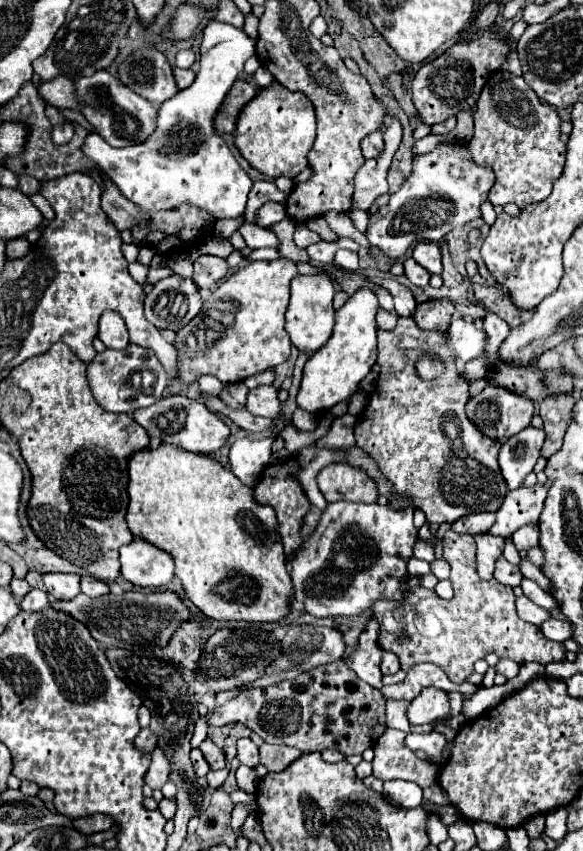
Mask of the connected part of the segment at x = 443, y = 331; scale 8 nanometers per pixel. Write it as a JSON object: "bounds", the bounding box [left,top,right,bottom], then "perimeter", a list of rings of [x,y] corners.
{"bounds":[414,297,454,341],"perimeter":[[[440,297],[440,299],[430,299],[426,303],[420,303],[414,311],[414,321],[420,329],[424,331],[434,331],[438,329],[438,333],[442,335],[442,339],[448,341],[448,323],[450,317],[454,313],[454,303],[448,297]]]}

